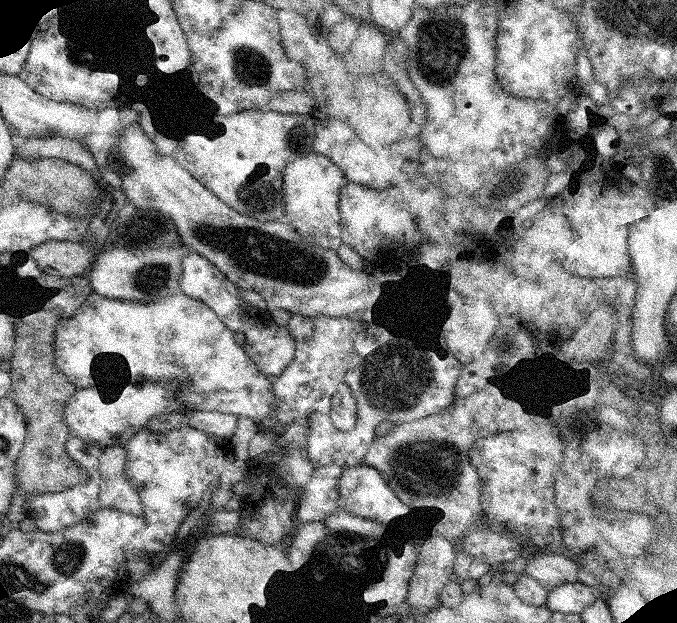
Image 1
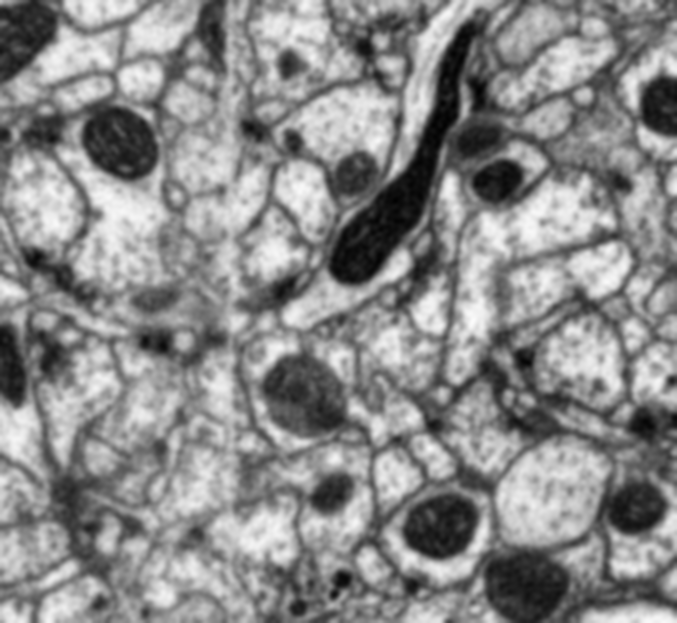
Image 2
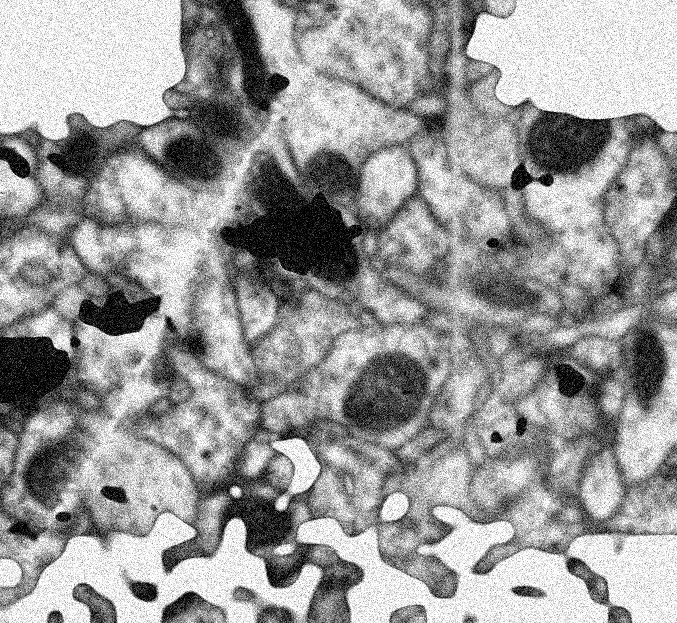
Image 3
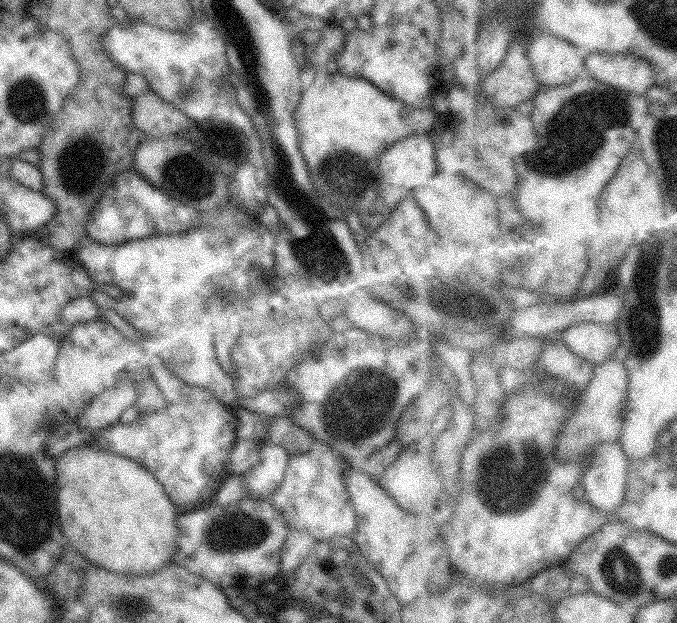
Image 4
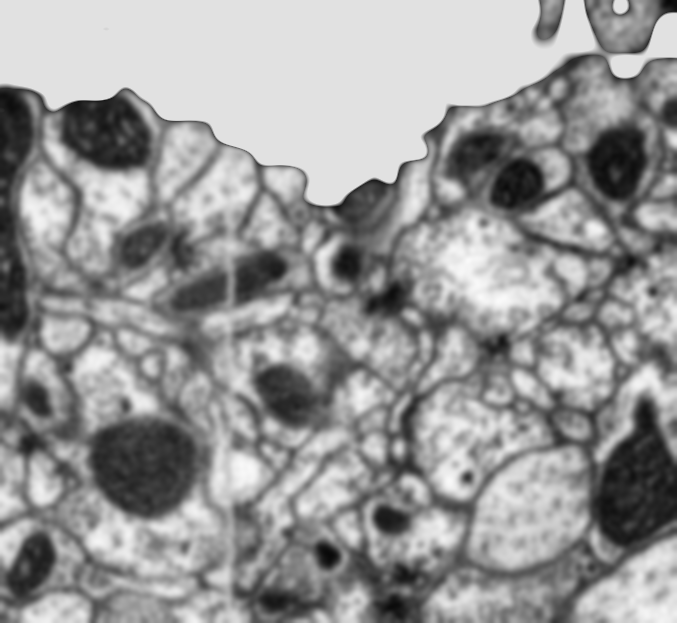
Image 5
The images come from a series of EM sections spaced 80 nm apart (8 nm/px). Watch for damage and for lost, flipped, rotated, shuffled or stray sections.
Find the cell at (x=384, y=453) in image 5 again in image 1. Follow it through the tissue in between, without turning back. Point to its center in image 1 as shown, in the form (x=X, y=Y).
(x=361, y=493)

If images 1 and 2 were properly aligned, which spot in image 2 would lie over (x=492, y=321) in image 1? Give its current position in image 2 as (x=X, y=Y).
(x=199, y=406)

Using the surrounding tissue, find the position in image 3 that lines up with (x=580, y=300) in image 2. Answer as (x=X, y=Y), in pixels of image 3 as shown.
(x=118, y=276)

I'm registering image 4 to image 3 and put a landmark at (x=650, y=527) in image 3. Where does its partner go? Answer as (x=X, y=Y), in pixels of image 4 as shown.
(x=648, y=510)

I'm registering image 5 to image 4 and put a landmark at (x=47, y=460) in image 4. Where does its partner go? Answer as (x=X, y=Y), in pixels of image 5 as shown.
(x=605, y=453)

